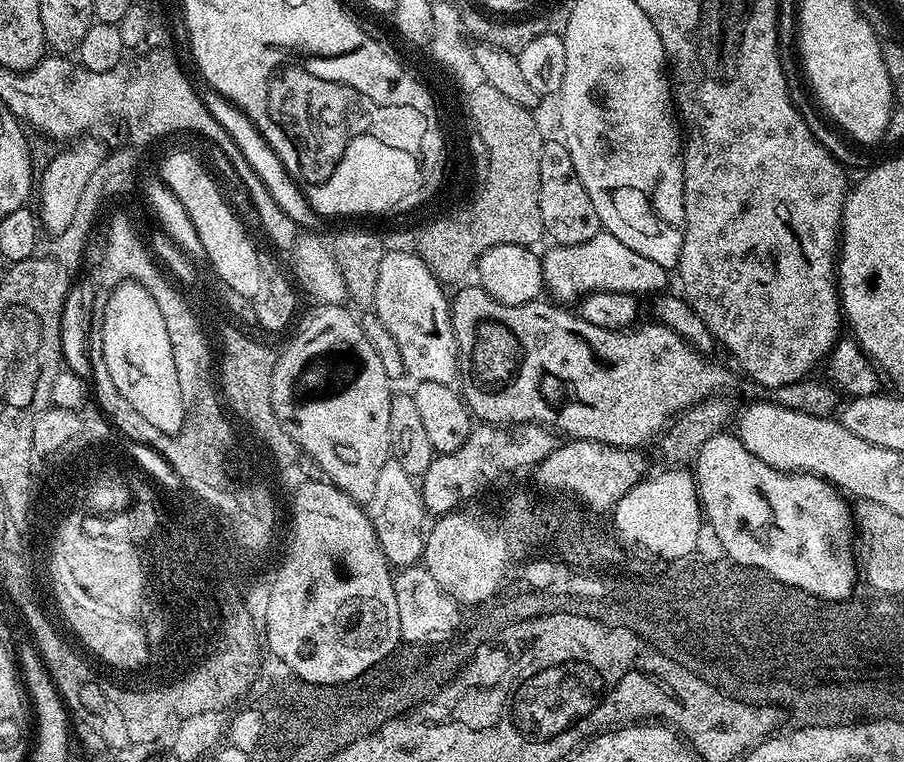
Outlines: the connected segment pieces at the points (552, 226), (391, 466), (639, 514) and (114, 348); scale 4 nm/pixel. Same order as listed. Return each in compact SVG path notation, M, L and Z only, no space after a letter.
M545 139L542 146L542 158L538 165L538 207L542 210L542 226L544 234L553 245L565 244L578 246L582 242L590 242L601 231L598 210L594 210L594 202L590 202L590 194L586 194L586 186L582 186L582 178L578 178L578 170L574 170L574 158L570 158L570 150L563 139Z
M388 458L386 466L382 466L378 473L378 482L374 486L374 494L368 500L366 511L382 554L393 569L413 567L423 557L426 535L424 500L420 496L417 481L406 474L402 466L398 466L395 458Z
M680 466L664 471L668 472L660 472L653 480L645 478L635 484L610 513L616 517L620 536L624 536L628 544L644 544L644 548L652 548L652 552L680 556L680 552L692 549L692 540L696 540L696 533L702 529L702 501L691 471Z
M133 279L117 283L106 297L108 301L104 304L104 321L100 324L98 337L106 371L110 372L110 378L114 378L114 384L121 391L122 398L126 398L129 406L138 410L157 432L167 434L178 431L184 424L184 418L186 419L186 404L182 400L182 390L178 390L178 370L174 370L174 354L170 351L170 335L167 334L162 310L147 289Z

